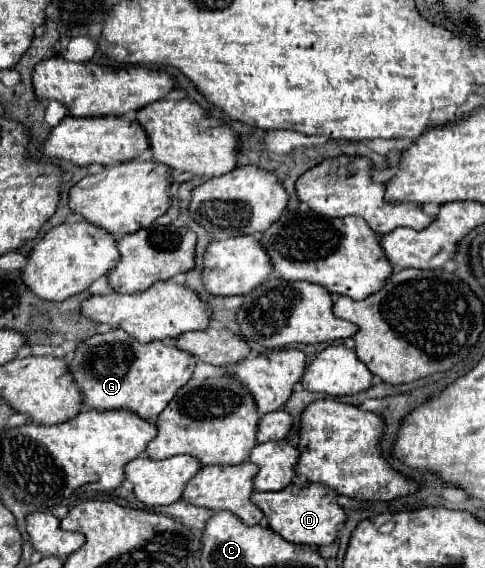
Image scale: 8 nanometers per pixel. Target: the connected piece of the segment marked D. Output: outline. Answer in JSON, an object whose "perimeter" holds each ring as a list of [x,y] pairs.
{"perimeter":[[[312,482],[290,484],[278,492],[254,492],[250,500],[264,512],[270,530],[274,530],[284,540],[290,540],[294,544],[332,544],[338,534],[338,526],[346,520],[344,510],[336,504],[336,492],[330,492],[330,488]]]}

